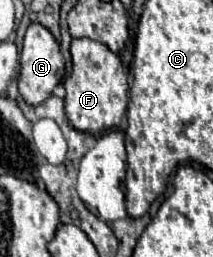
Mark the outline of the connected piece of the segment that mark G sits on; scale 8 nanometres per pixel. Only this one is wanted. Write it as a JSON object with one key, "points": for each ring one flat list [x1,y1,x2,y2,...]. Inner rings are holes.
{"points":[[31,23,25,33,23,49,21,49,21,73,19,73,19,93,25,99,27,105,41,105,47,101,55,89,65,77,65,57,59,51,59,43,51,35,49,29,45,29,39,23]]}

